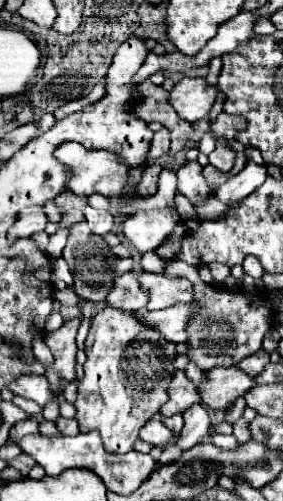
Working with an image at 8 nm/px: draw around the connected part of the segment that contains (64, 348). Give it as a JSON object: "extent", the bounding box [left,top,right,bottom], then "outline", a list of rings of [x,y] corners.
{"extent":[43,318,81,392],"outline":[[[81,318],[67,320],[59,330],[55,332],[45,332],[43,342],[49,346],[49,350],[55,356],[53,368],[47,370],[47,378],[51,382],[51,388],[57,392],[59,390],[59,378],[73,380],[75,378],[75,354],[77,354],[77,344],[75,336],[81,326]]]}

